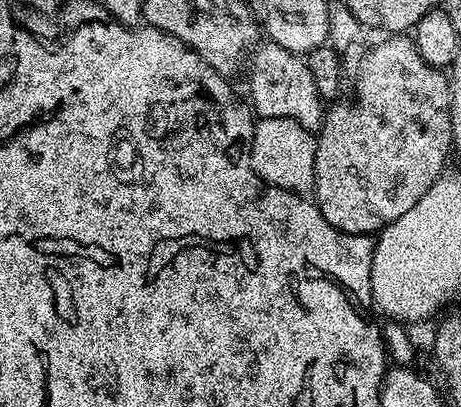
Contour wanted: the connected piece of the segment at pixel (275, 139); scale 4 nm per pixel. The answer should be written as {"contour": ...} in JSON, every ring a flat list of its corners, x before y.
{"contour":[[259,119,251,138,249,166,264,183,286,191,307,193,315,185,316,136,292,119]]}

